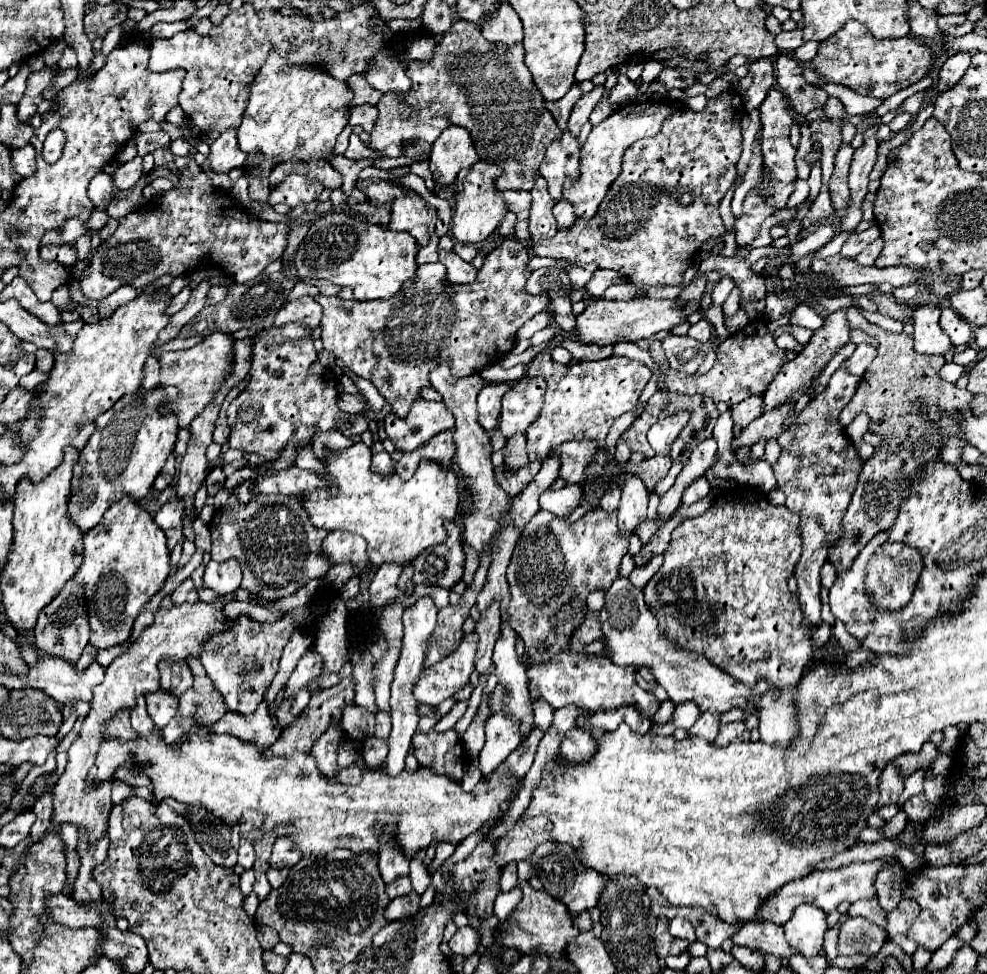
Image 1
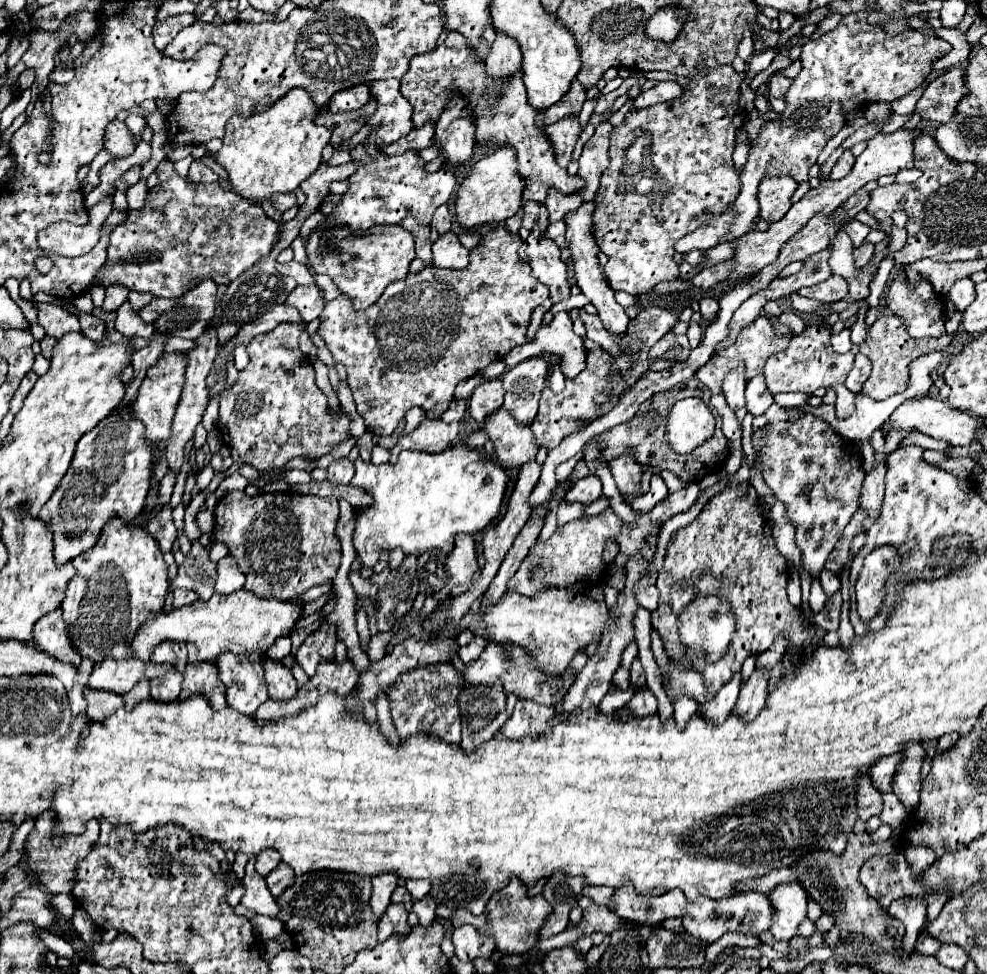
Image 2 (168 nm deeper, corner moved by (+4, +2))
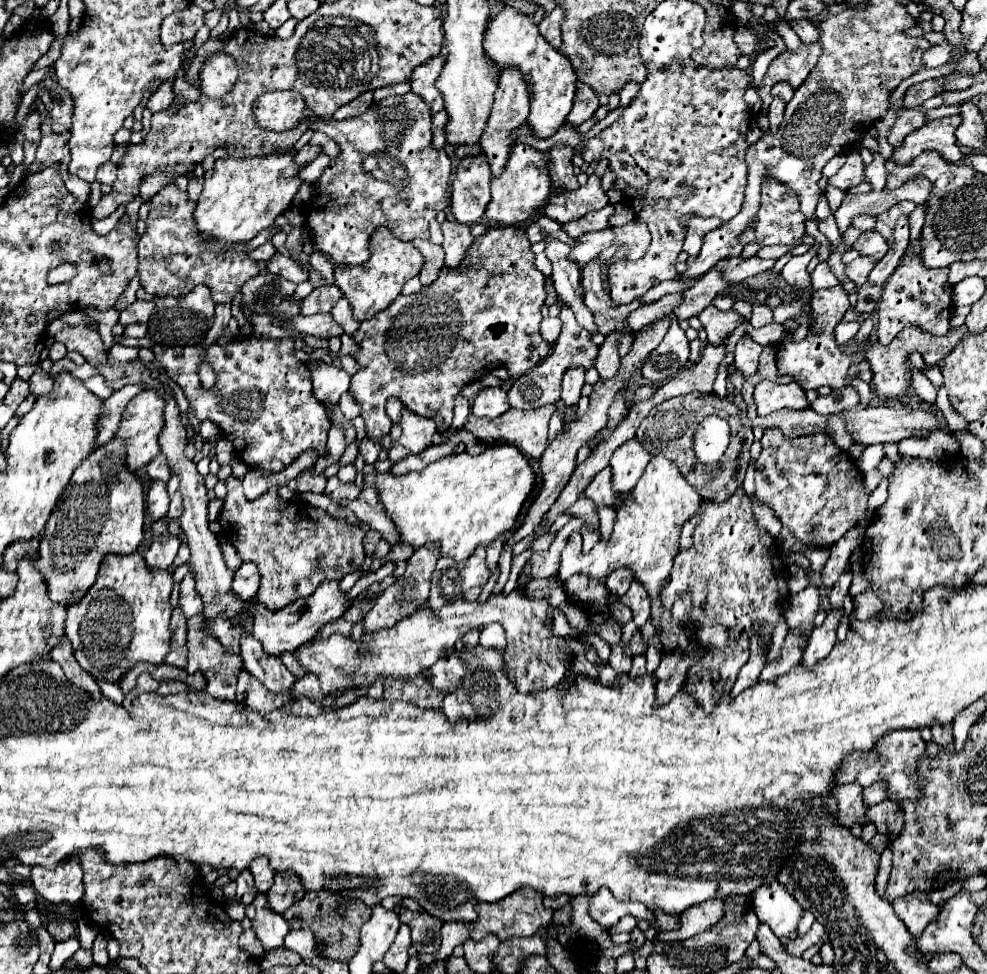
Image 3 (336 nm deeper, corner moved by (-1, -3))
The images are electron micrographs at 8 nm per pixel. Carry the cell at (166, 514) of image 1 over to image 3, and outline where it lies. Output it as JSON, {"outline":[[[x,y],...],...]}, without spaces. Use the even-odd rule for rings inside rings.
{"outline":[[[158,534],[152,542],[152,546],[148,548],[148,552],[144,554],[146,562],[150,568],[170,568],[174,558],[176,558],[176,552],[180,548],[180,540],[172,534]]]}

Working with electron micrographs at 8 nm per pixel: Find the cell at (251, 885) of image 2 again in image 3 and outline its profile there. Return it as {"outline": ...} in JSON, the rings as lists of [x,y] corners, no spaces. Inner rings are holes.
{"outline":[[[262,892],[256,894],[254,902],[246,906],[246,916],[250,918],[252,928],[266,950],[272,950],[284,944],[284,936],[288,934],[290,926],[282,914],[276,914],[268,908],[266,894]]]}

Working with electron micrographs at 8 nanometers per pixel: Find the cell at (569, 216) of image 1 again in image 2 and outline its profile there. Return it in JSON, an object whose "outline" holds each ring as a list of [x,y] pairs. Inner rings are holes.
{"outline":[[[551,223],[547,233],[545,233],[559,249],[567,247],[567,239],[565,239],[565,223]]]}

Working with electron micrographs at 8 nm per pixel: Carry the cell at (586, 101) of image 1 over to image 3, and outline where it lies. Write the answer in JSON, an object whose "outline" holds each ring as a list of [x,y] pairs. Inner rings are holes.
{"outline":[[[552,146],[546,152],[552,186],[566,188],[566,190],[578,188],[578,180],[572,172],[572,154],[574,154],[572,146]]]}

